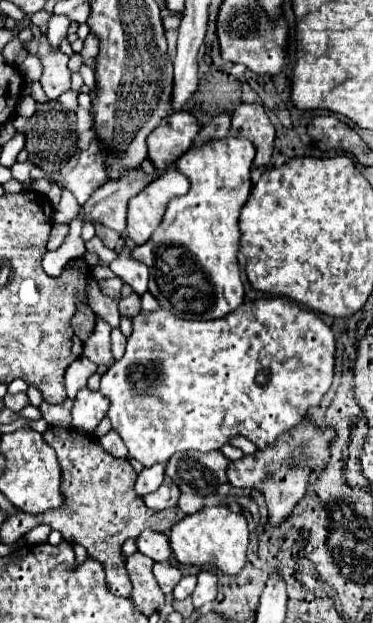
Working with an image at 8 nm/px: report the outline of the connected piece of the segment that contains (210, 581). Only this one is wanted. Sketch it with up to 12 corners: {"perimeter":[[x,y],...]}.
{"perimeter":[[201,571],[193,605],[201,607],[217,597],[217,575]]}

